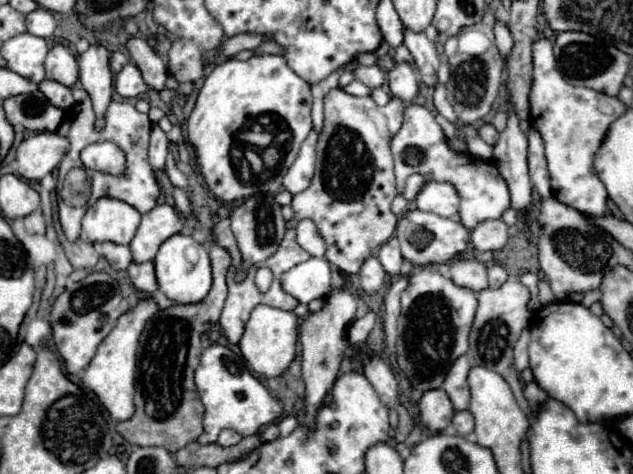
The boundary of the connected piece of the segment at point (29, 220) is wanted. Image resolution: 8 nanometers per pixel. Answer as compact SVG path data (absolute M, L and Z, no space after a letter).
M31 212L29 216L25 216L25 228L29 234L45 234L45 218L43 212Z

